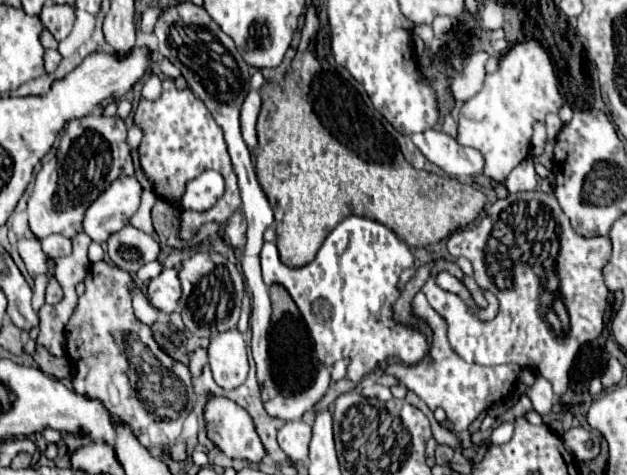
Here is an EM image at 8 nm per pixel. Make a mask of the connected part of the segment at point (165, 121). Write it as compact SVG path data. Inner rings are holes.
M164 78L162 94L158 100L150 102L140 98L138 108L134 112L134 126L138 126L144 132L142 142L138 146L140 166L146 178L154 184L154 192L160 200L180 204L180 196L184 196L186 182L200 176L204 170L216 170L226 180L224 196L210 210L204 212L182 210L178 214L182 220L178 226L178 234L182 236L182 240L190 240L194 234L198 234L204 222L214 220L218 224L226 224L228 216L232 216L232 212L240 208L240 188L236 188L236 172L232 172L232 160L228 156L228 146L224 144L224 132L214 122L204 102L196 98L190 88L178 90L172 78Z

